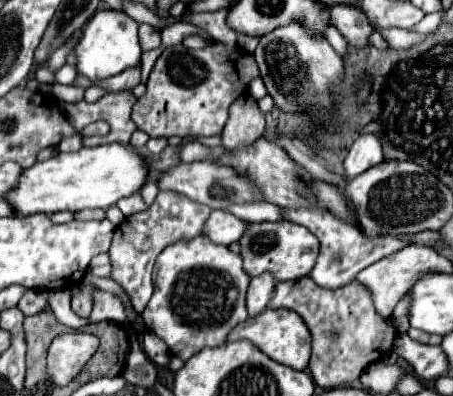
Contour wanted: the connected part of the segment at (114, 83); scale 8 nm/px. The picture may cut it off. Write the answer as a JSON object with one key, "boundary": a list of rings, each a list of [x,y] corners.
{"boundary":[[[140,64],[138,68],[126,68],[126,72],[120,72],[110,80],[98,82],[98,86],[104,86],[108,92],[120,92],[120,90],[130,90],[138,86],[138,82],[140,82]]]}

